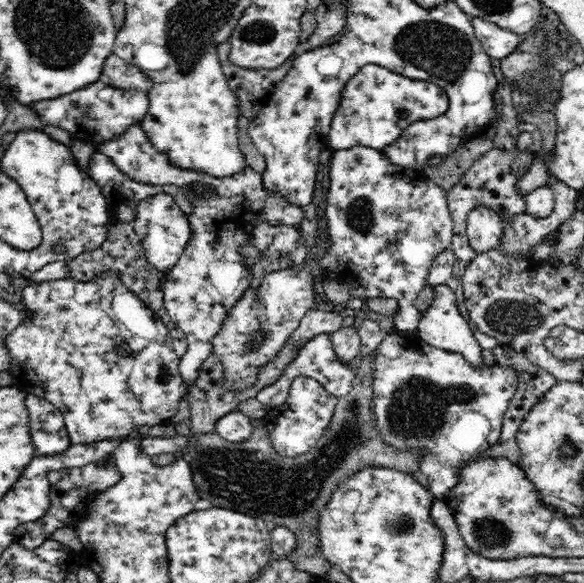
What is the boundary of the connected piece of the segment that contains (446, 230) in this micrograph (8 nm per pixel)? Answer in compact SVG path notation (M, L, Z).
M357 145L353 148L343 148L338 151L334 151L332 158L330 159L329 169L330 185L327 191L327 199L325 201L326 207L324 216L327 219L327 238L331 240L330 247L326 247L326 254L320 259L321 266L327 273L329 273L326 279L333 279L345 286L345 289L349 290L349 294L353 298L361 298L363 300L367 298L393 298L397 300L399 309L397 313L394 313L392 317L394 327L397 331L413 332L418 326L422 312L417 310L413 301L417 299L420 291L424 289L427 283L428 273L430 267L433 265L433 261L439 253L443 253L447 247L450 247L453 235L453 218L446 202L447 192L439 184L436 184L433 180L430 180L423 170L413 171L407 170L403 166L393 164L391 160L385 155L384 151L379 151L375 148L362 147Z

